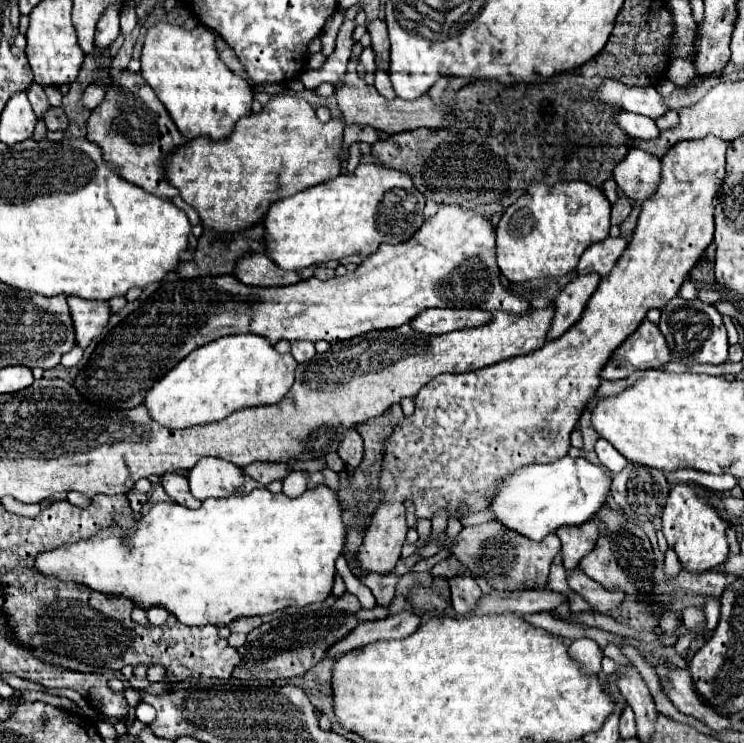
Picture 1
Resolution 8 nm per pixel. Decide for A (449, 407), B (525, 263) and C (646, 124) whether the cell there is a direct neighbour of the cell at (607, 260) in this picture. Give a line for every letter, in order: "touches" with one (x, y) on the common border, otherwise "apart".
A: touches (617, 260)
B: touches (586, 249)
C: apart

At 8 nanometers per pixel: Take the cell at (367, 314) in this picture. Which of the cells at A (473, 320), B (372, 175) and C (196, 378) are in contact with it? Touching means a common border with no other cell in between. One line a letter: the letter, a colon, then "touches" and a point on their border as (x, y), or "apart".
A: touches (449, 308)
B: touches (395, 243)
C: touches (205, 344)

